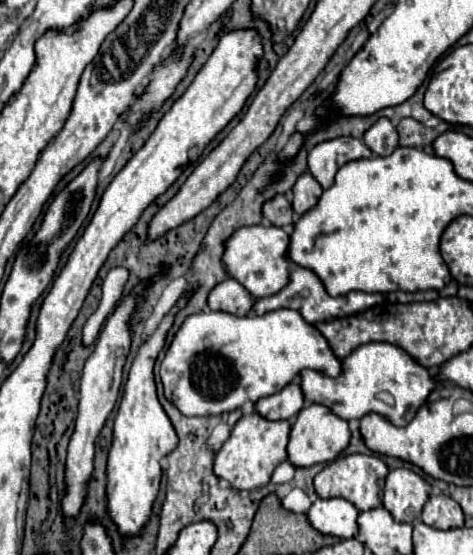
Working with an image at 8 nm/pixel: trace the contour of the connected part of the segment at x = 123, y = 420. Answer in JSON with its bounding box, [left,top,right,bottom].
[108,295,186,537]

